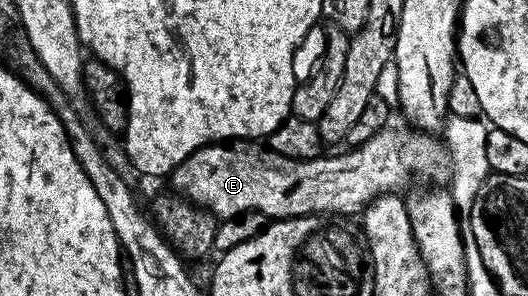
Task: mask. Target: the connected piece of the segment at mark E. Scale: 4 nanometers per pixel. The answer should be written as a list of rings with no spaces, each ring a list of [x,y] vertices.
[[[386,126],[365,144],[348,150],[352,152],[340,152],[337,156],[321,154],[307,160],[283,156],[255,140],[205,144],[172,169],[171,191],[209,212],[217,221],[233,220],[235,216],[244,216],[247,212],[261,212],[272,220],[289,220],[299,216],[359,217],[377,196],[403,193],[402,190],[411,182],[412,175],[423,170],[424,151],[428,148],[429,137],[416,130],[407,131],[395,132],[392,126]]]

